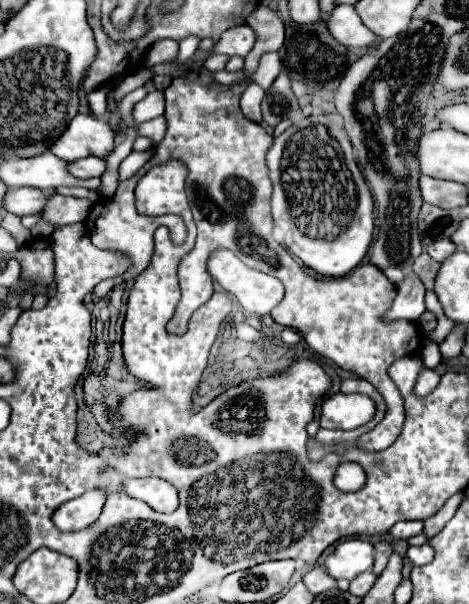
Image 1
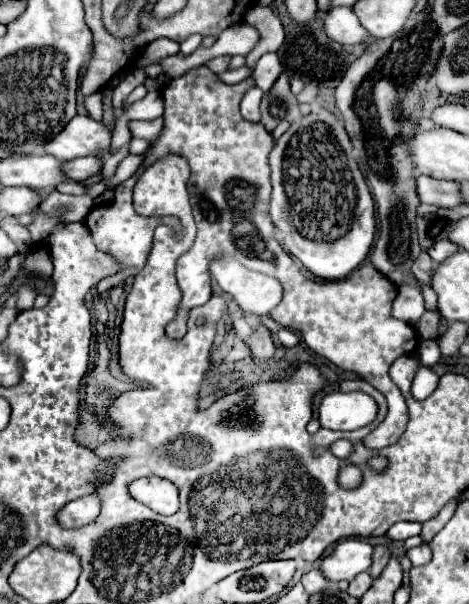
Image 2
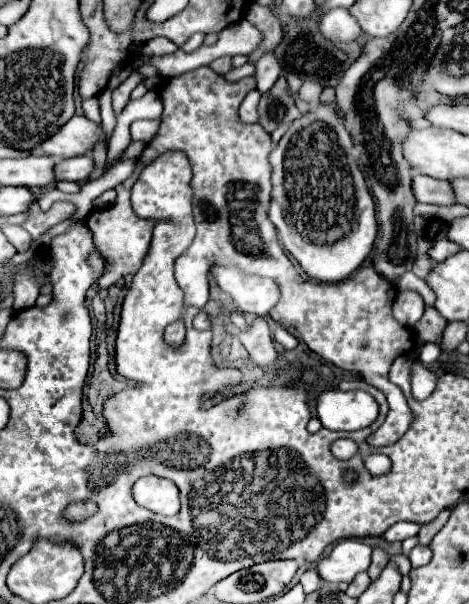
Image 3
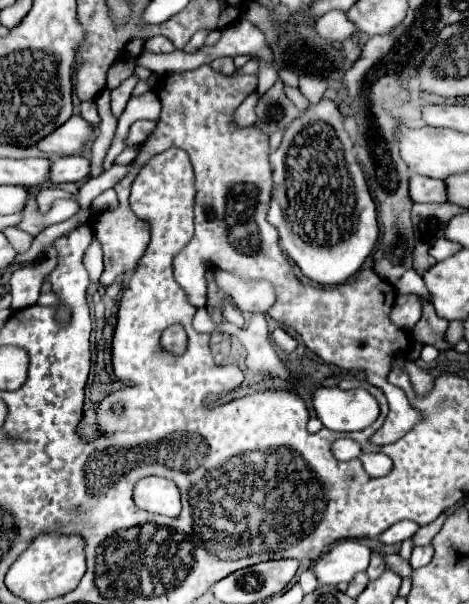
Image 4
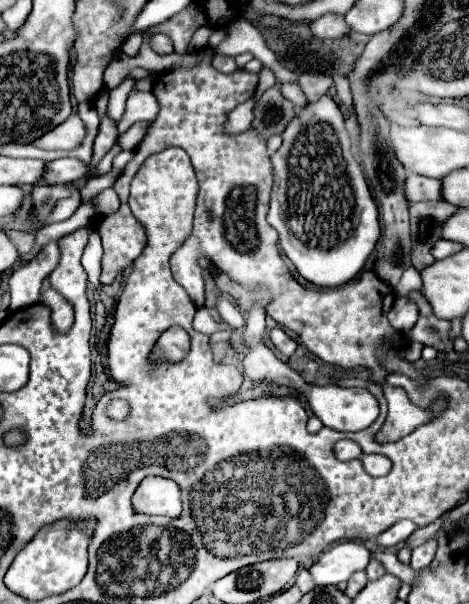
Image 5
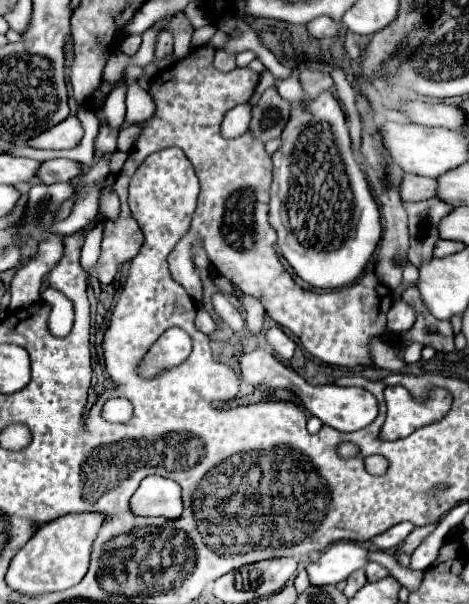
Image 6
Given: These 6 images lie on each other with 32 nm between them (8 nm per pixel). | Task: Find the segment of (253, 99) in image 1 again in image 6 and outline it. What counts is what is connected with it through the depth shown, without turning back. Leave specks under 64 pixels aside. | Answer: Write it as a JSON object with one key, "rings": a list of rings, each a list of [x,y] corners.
{"rings":[[[242,104],[242,106],[228,110],[224,116],[224,122],[222,122],[222,136],[224,138],[236,138],[236,136],[242,136],[244,132],[248,132],[250,116],[252,114],[250,114],[248,104]]]}

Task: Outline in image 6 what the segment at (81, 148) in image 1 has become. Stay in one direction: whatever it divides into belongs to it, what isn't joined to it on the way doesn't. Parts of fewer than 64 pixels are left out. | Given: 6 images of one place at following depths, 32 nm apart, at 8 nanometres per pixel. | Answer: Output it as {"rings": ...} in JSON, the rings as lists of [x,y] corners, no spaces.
{"rings":[[[68,116],[56,128],[48,128],[48,132],[40,132],[40,136],[34,136],[26,144],[40,150],[68,150],[74,148],[82,140],[82,126],[76,116]]]}

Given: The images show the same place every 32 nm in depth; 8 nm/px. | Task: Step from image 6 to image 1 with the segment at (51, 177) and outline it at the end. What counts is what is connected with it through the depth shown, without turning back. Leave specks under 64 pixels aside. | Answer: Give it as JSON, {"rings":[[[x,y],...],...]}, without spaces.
{"rings":[[[96,156],[80,158],[80,160],[68,164],[68,172],[72,172],[72,176],[76,176],[76,178],[94,178],[94,176],[102,176],[104,170],[106,170],[104,160],[102,160],[102,158],[96,158]]]}

